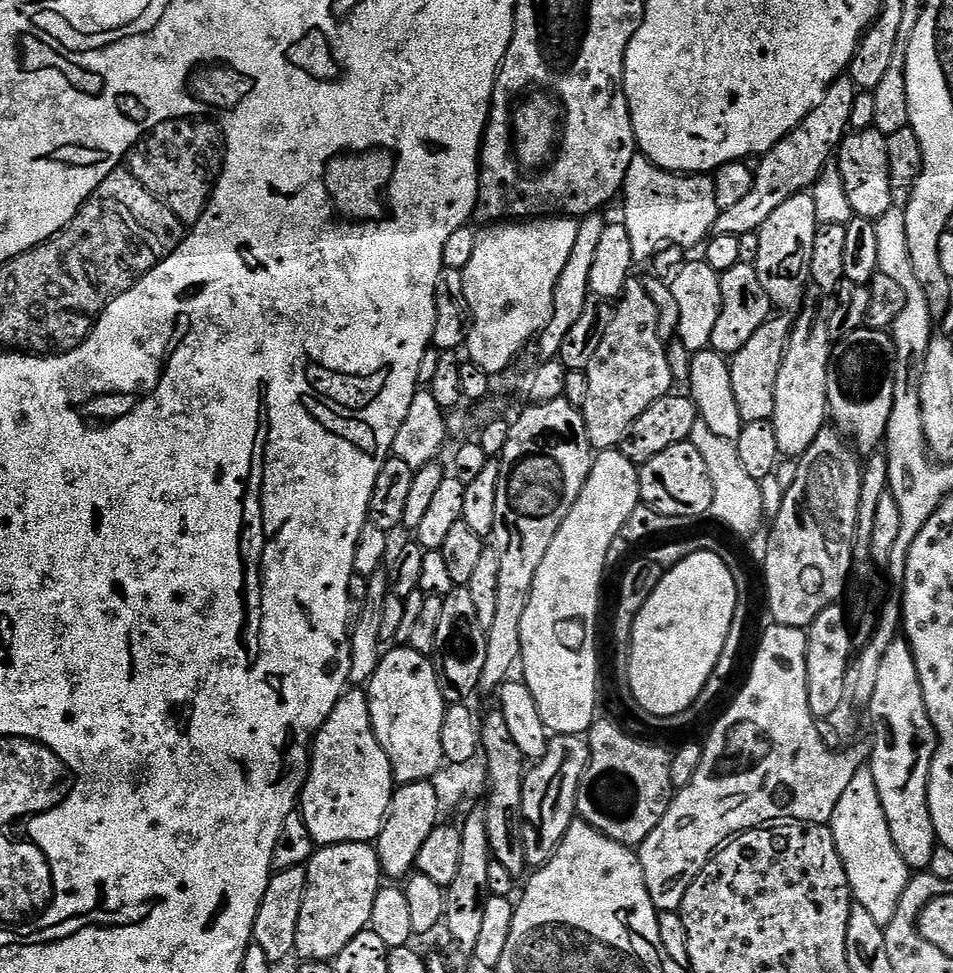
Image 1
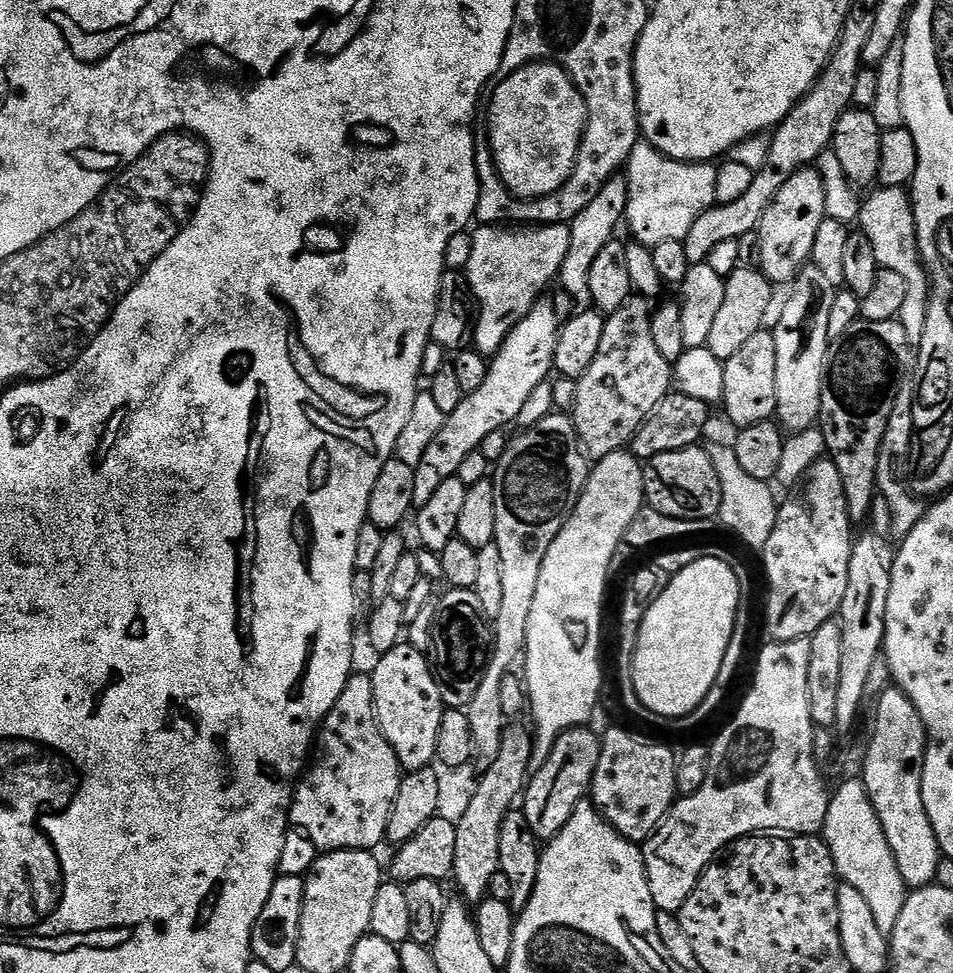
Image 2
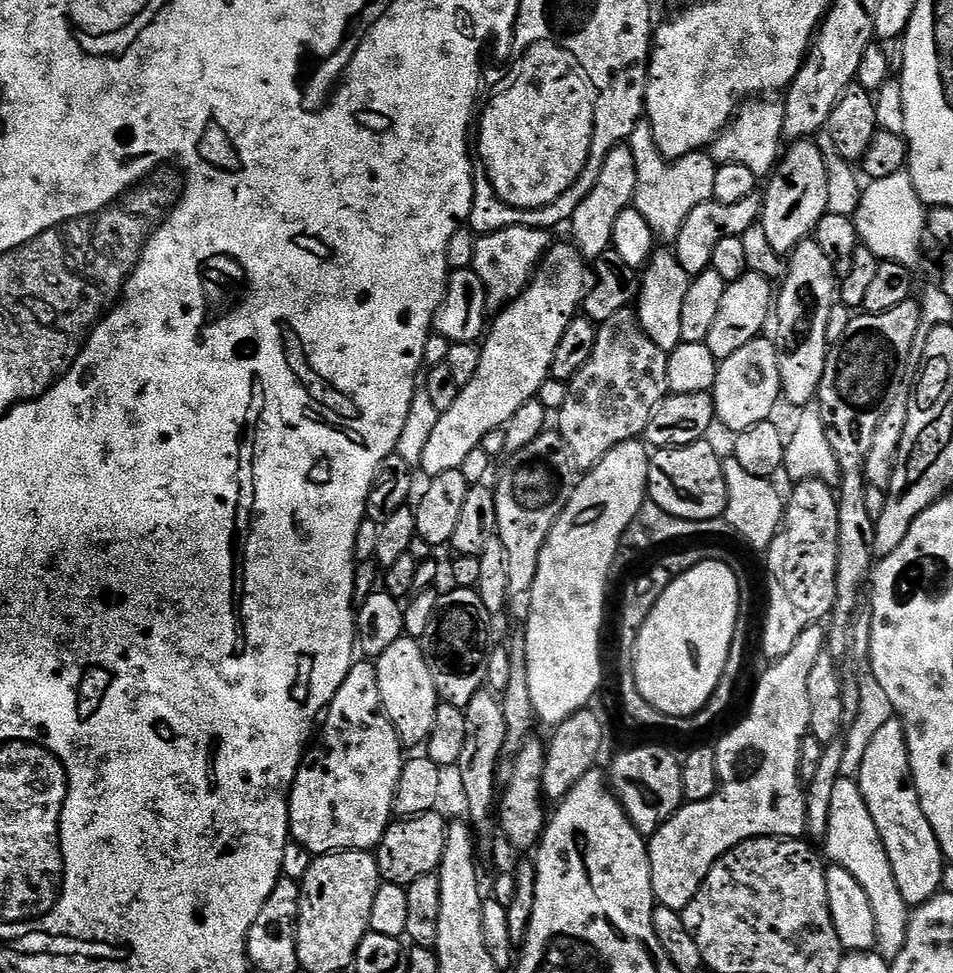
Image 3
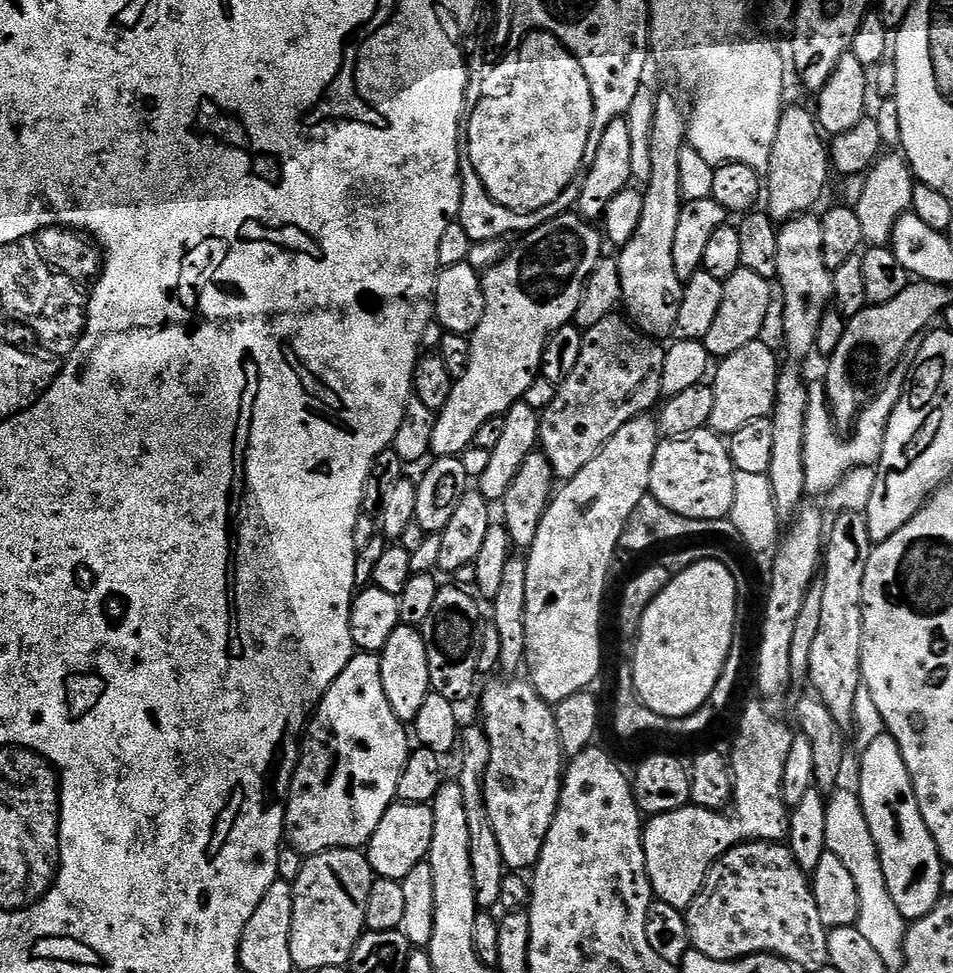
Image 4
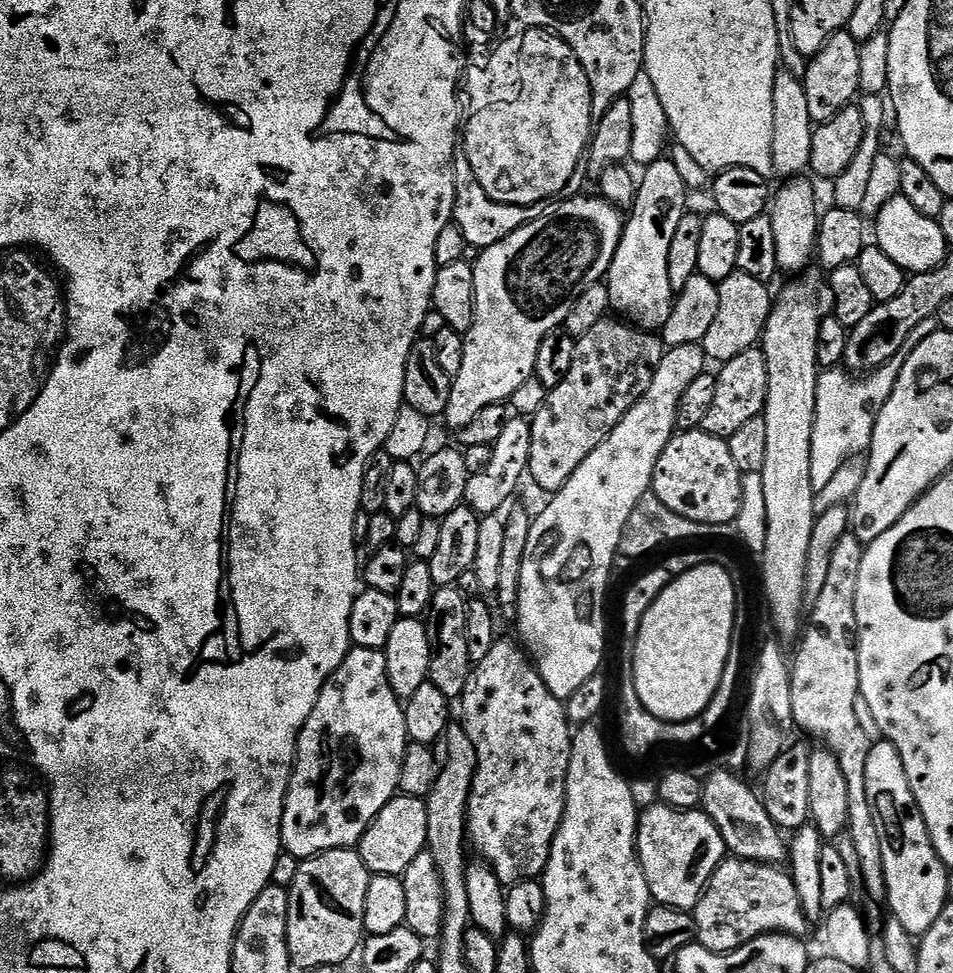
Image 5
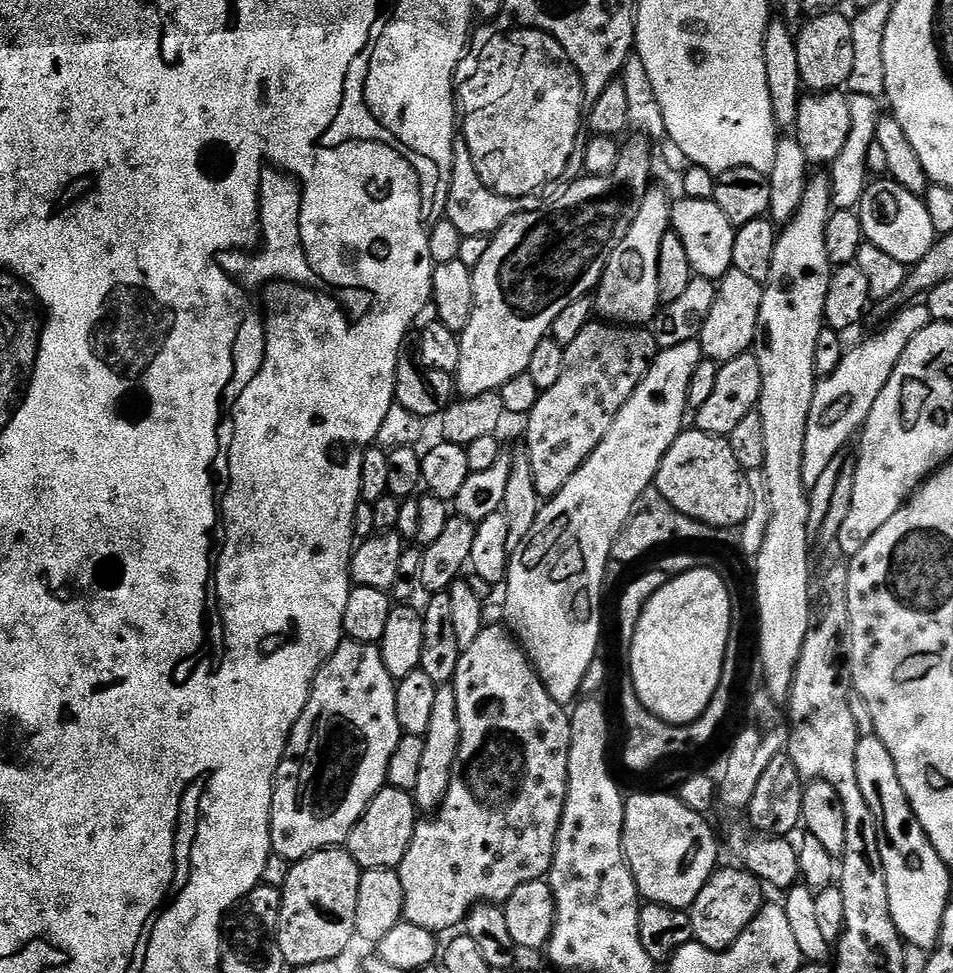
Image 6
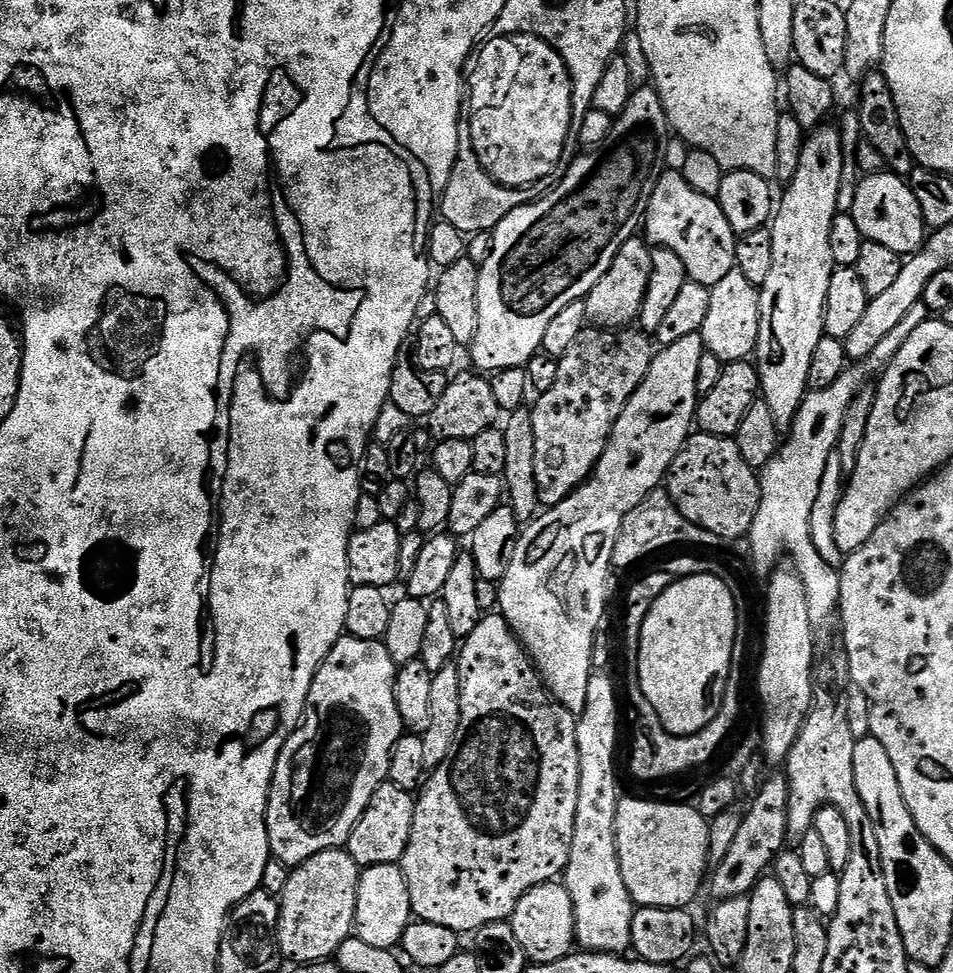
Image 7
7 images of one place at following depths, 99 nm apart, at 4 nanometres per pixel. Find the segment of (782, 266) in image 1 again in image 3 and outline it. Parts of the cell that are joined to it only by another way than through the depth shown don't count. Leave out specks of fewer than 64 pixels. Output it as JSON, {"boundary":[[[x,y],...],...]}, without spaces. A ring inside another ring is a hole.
{"boundary":[[[814,140],[791,141],[783,149],[767,184],[768,189],[762,192],[762,211],[758,222],[766,230],[766,239],[776,253],[790,254],[815,233],[818,222],[828,213],[826,162]]]}

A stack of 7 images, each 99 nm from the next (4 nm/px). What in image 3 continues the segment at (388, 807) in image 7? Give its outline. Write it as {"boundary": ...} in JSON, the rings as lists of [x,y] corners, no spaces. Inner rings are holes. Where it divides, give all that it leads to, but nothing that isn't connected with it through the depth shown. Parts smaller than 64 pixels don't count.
{"boundary":[[[436,811],[393,819],[374,849],[381,881],[386,884],[407,886],[418,882],[418,878],[433,875],[442,862],[448,825],[446,817]]]}

